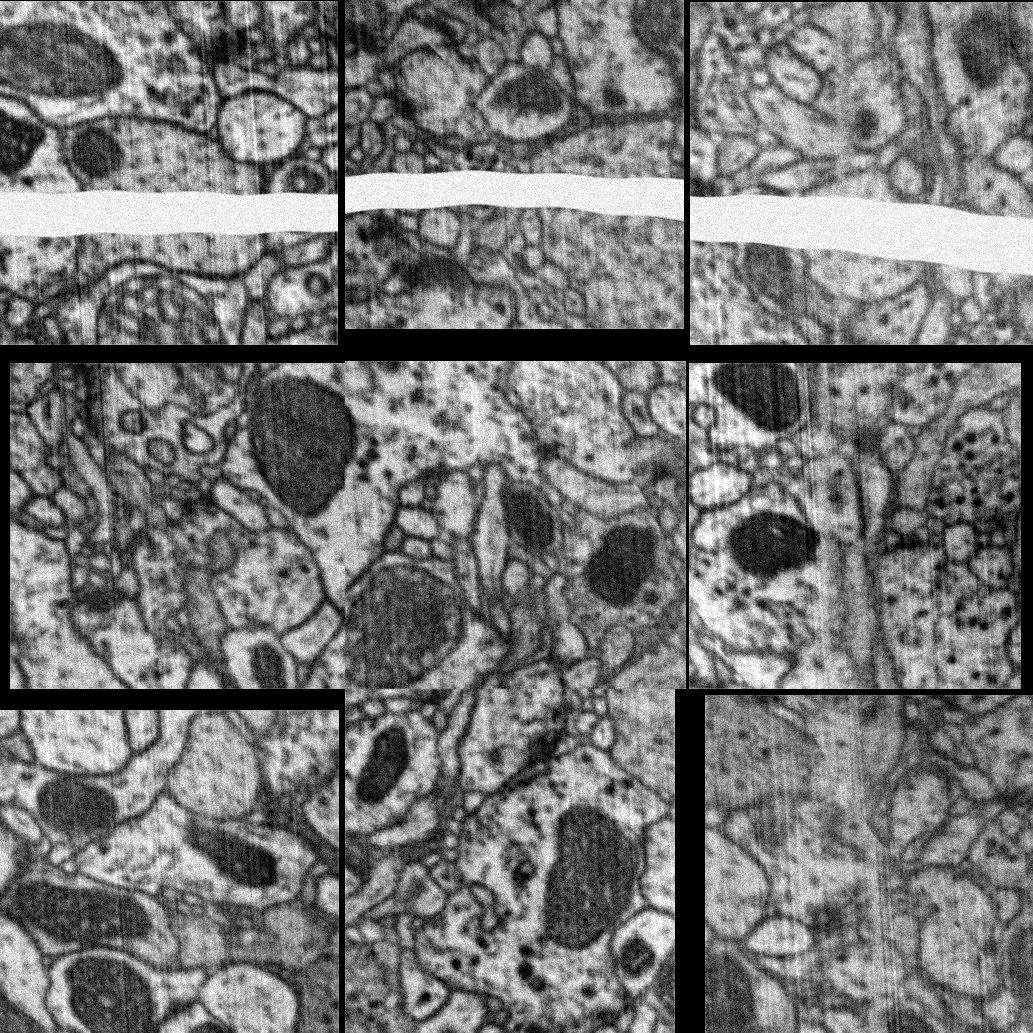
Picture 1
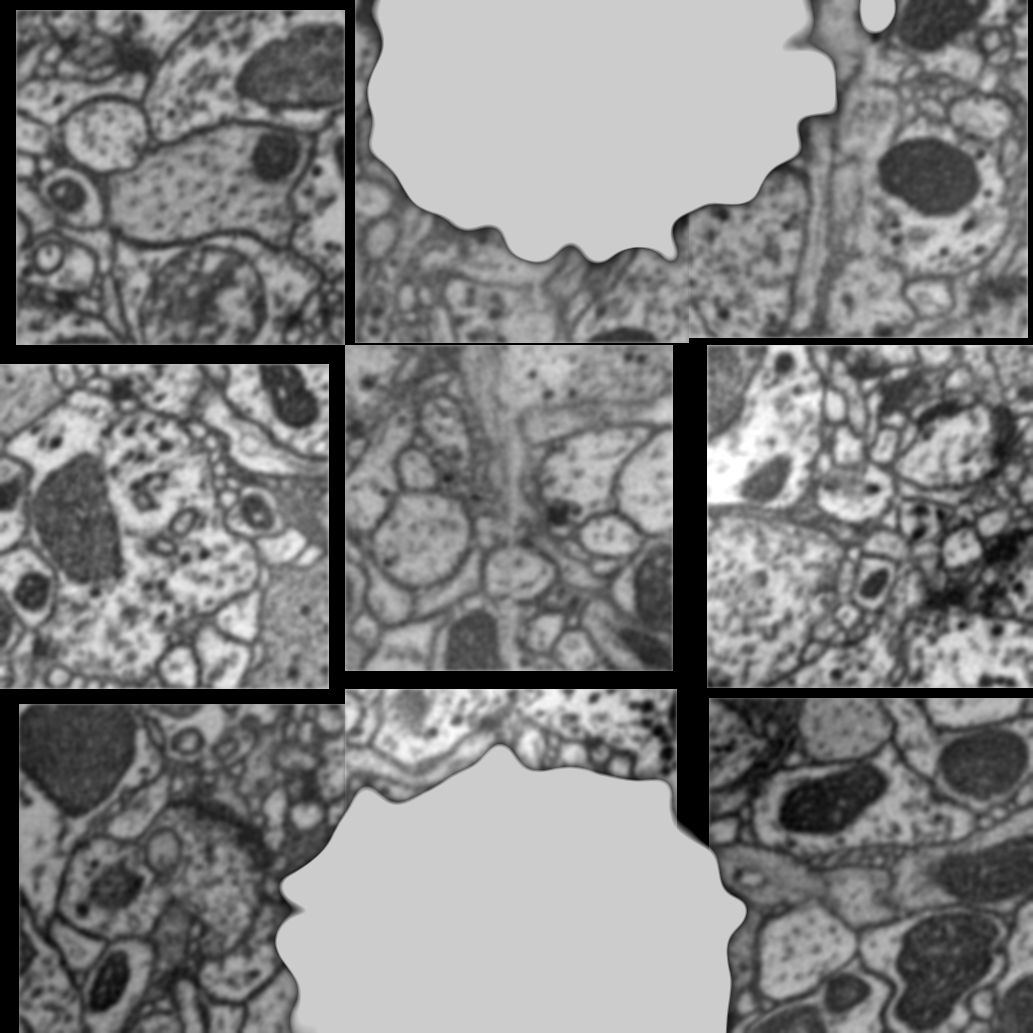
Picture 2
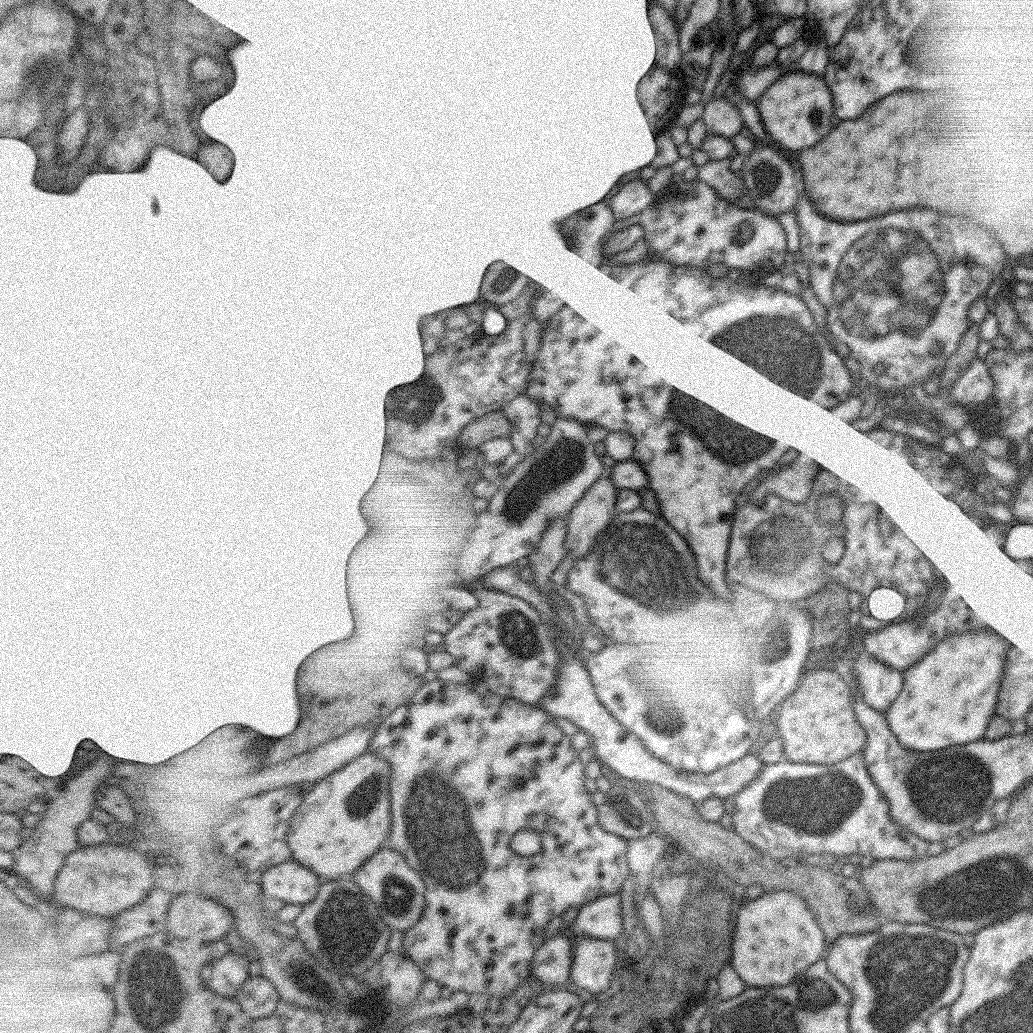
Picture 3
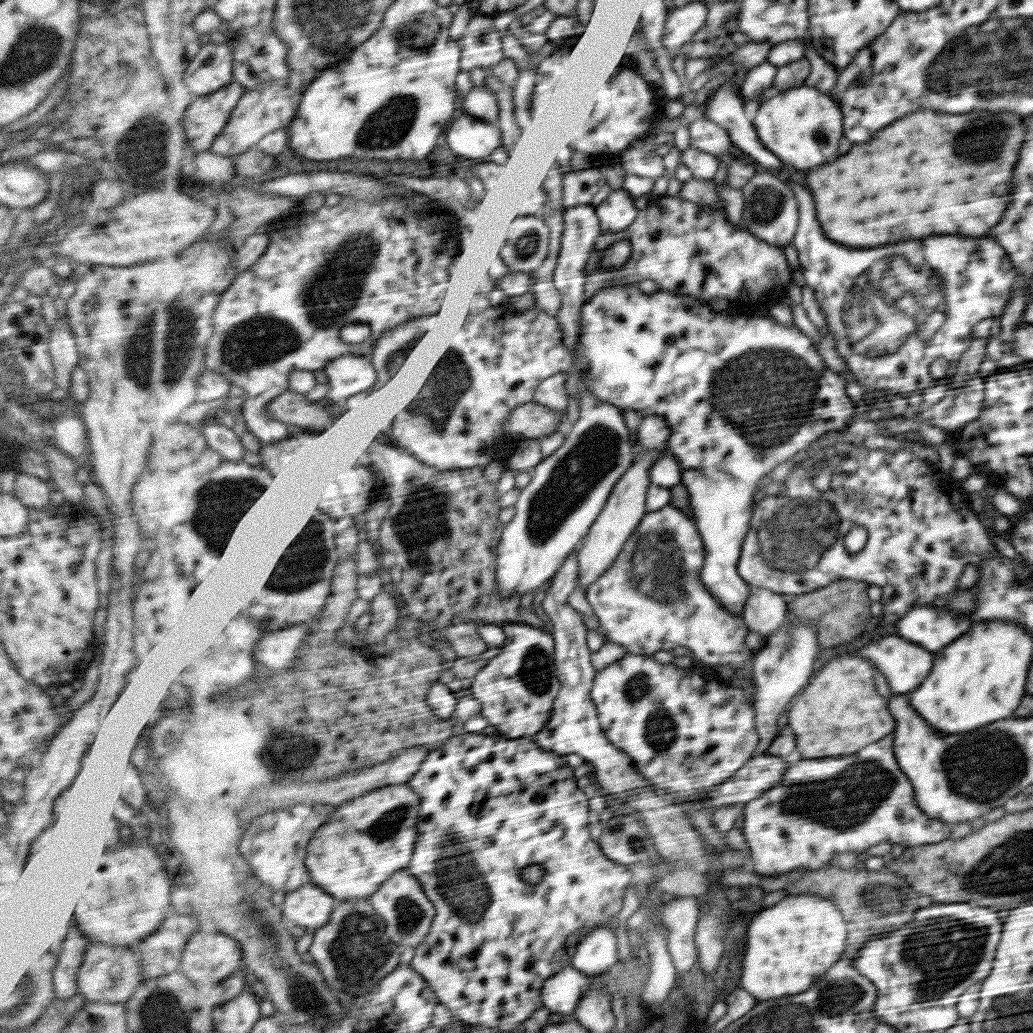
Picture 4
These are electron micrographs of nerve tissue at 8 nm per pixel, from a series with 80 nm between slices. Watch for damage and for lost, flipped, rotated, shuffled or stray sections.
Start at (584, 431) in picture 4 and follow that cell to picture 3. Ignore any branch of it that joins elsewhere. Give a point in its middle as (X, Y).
(542, 487)

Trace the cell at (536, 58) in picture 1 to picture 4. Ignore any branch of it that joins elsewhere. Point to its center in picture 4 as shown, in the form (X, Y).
(481, 103)

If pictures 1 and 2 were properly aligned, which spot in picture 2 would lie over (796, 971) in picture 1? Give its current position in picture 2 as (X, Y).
(591, 572)

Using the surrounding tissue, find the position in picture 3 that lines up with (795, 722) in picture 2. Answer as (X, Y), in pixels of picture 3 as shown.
(774, 721)

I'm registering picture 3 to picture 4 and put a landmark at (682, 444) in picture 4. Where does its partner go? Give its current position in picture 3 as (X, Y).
(654, 451)

